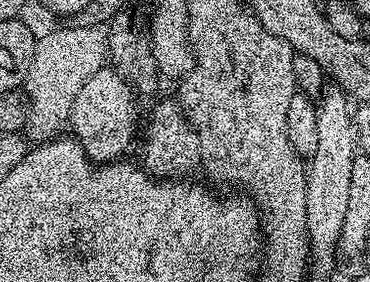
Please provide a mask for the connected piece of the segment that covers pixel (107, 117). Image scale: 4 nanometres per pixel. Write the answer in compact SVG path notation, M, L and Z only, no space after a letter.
M107 65L81 85L77 101L73 101L69 131L92 164L113 163L126 156L123 154L135 139L135 99L137 95L131 84Z

